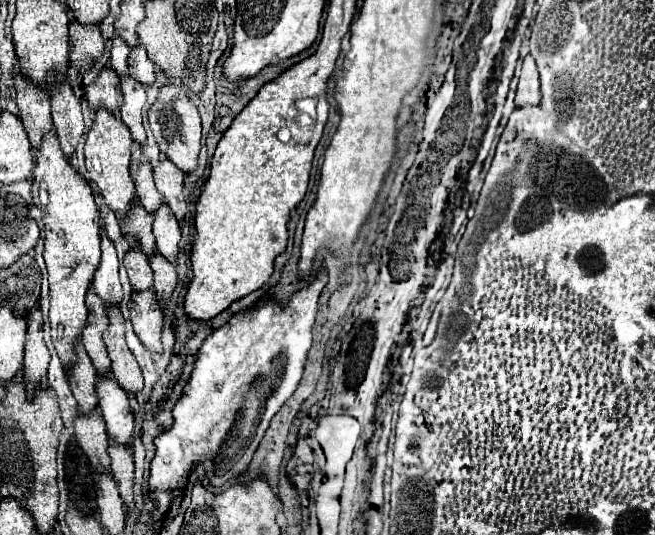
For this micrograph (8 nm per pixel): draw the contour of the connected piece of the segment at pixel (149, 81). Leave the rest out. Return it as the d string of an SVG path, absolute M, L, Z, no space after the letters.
M135 47L129 55L129 75L137 79L141 85L153 85L155 83L155 69L153 63L147 57L145 47Z

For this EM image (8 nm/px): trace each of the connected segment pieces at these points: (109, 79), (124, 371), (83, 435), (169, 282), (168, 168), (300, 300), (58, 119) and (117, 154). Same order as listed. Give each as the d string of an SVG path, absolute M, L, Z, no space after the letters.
M109 65L99 73L97 81L87 87L87 101L93 113L97 109L119 109L121 107L119 79L117 79L117 73L111 71Z
M109 309L109 321L111 325L105 333L105 345L113 363L113 377L123 391L137 395L143 391L143 375L139 363L125 343L125 319L121 315L121 309Z
M93 411L91 415L79 415L75 419L75 437L91 465L99 473L109 473L109 439L99 411Z
M157 253L149 259L149 263L151 263L151 269L155 273L155 285L153 285L153 289L155 289L157 301L161 305L167 305L169 299L171 299L171 295L173 295L173 291L175 291L175 285L177 285L175 265L169 263L165 257L161 257Z
M161 159L159 165L153 169L153 175L155 175L155 185L157 185L159 193L163 195L165 203L169 205L169 209L173 211L177 221L183 221L187 215L187 205L185 205L185 197L183 197L185 173L179 171L169 159Z
M319 273L317 279L301 291L297 291L285 307L279 307L273 299L267 299L259 307L253 305L247 313L233 315L227 325L213 331L205 339L197 355L191 379L185 387L185 393L173 409L175 423L167 433L155 439L157 453L151 461L149 491L161 493L181 487L181 479L189 475L193 471L193 465L197 465L199 461L205 463L211 485L223 485L231 477L247 469L257 445L263 439L263 433L269 427L271 417L293 395L301 381L307 351L311 349L311 327L317 313L317 299L325 285L327 275Z
M69 83L51 87L51 115L55 133L59 137L61 151L71 161L77 149L79 139L83 137L83 115L81 115L81 103L75 97Z
M97 111L93 127L87 133L85 141L85 167L87 167L87 181L95 185L95 191L105 199L107 207L113 213L121 213L123 217L129 215L129 207L135 197L135 187L129 177L129 151L131 151L133 139L125 123L109 113L109 111Z

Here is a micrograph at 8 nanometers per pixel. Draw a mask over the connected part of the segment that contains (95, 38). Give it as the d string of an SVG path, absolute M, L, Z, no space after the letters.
M77 21L69 25L69 41L71 41L71 63L79 65L79 73L91 69L91 65L103 55L103 37L99 27L83 27Z

